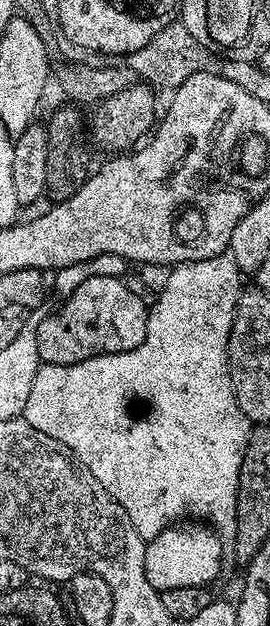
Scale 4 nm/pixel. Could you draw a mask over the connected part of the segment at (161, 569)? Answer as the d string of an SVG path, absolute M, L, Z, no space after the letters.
M200 523L184 524L162 530L156 538L145 544L146 579L150 579L150 587L154 587L158 591L174 587L208 587L220 573L221 538L203 524L201 524L202 526L196 525Z

